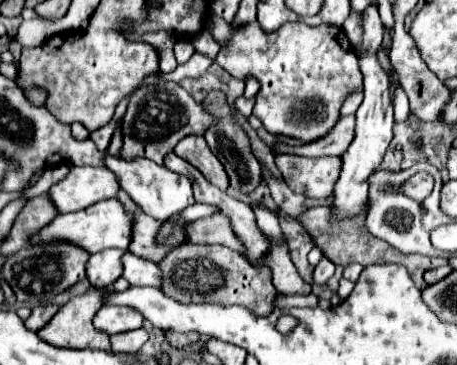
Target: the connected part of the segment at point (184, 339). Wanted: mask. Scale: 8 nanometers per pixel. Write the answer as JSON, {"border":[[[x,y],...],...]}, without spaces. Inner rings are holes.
{"border":[[[167,333],[169,345],[171,347],[185,347],[185,345],[193,345],[199,335],[197,333]]]}

